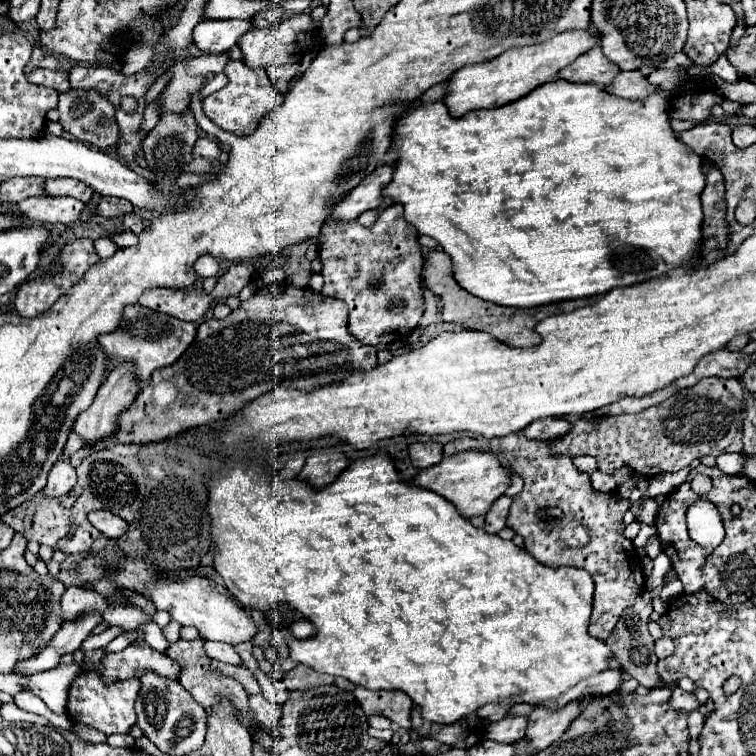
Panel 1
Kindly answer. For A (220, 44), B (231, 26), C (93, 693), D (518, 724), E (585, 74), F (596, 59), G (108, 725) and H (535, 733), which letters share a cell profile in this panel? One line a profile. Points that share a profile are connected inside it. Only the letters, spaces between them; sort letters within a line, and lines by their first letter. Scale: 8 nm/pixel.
A B
C G
D
E F
H

